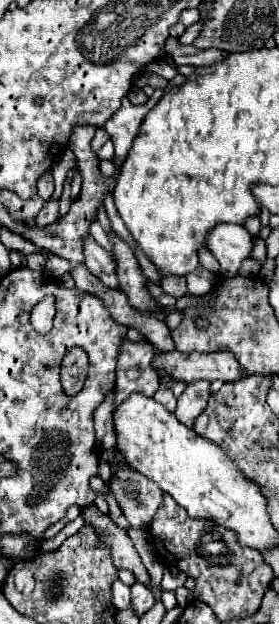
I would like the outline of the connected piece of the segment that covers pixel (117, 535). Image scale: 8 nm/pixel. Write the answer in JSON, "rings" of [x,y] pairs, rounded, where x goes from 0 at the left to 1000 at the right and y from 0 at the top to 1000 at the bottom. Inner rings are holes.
{"rings":[[[344,811],[294,814],[294,824],[301,824],[301,833],[344,846],[344,853],[366,859],[366,865],[401,875],[401,894],[409,894],[416,910],[459,910],[480,917],[495,933],[509,933],[509,936],[530,933],[538,920],[530,920],[523,907],[509,904],[466,859],[430,843],[416,843],[380,824],[366,824]]]}

